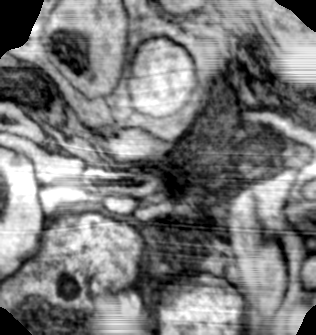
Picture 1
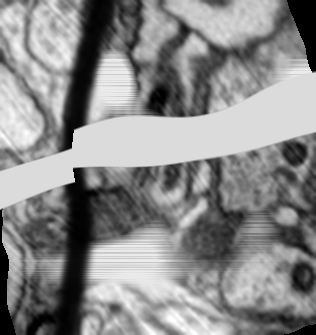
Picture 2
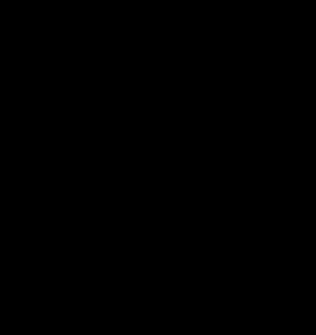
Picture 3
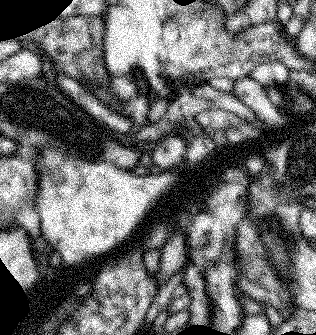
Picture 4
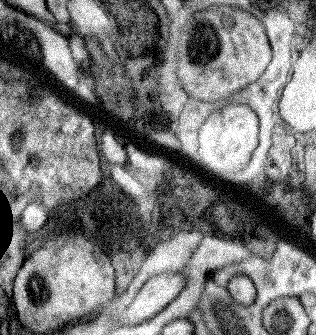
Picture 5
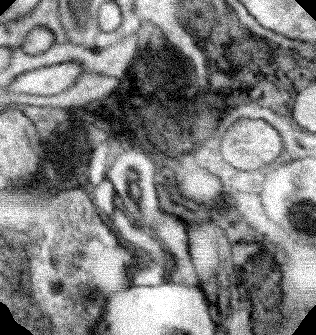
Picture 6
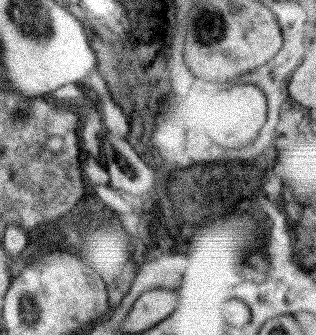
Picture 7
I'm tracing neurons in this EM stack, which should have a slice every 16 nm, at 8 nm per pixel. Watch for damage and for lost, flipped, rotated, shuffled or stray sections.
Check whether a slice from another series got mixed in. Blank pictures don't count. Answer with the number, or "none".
4

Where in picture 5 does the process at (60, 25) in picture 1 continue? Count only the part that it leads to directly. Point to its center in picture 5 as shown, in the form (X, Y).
(221, 50)

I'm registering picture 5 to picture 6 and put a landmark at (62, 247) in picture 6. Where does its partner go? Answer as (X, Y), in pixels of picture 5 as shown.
(46, 158)

